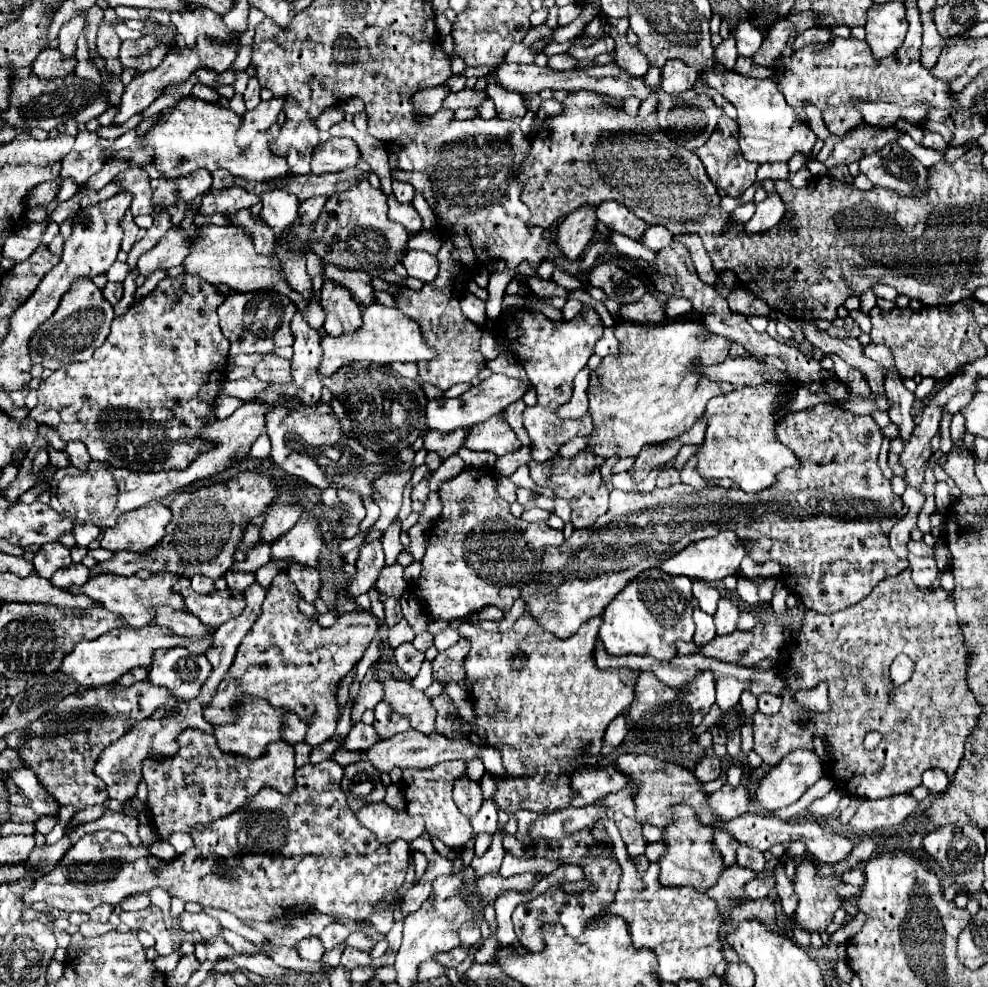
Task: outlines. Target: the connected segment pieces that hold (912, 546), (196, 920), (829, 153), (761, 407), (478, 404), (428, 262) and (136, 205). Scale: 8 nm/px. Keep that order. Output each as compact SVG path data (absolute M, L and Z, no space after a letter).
M910 540L908 542L908 552L916 554L916 556L932 556L934 554L934 548L928 546L926 542L914 542L914 540Z
M184 912L184 914L180 916L180 928L182 928L184 932L198 932L202 938L210 938L210 936L220 934L220 924L218 924L218 920L206 916L204 912L198 912L198 914Z
M862 124L848 132L844 138L831 135L817 155L817 160L830 169L838 164L849 165L854 160L862 160L864 154L874 154L884 148L884 144L894 142L898 136L896 128L880 130Z
M728 356L724 362L703 366L694 364L694 370L712 380L730 382L734 386L726 396L716 396L704 410L706 436L694 454L698 472L704 478L730 478L744 492L760 492L776 482L776 474L786 466L798 468L796 456L780 444L774 436L776 402L782 390L792 386L784 372L772 370L754 358Z
M492 374L488 380L480 382L478 386L472 386L470 390L466 390L464 394L460 394L456 398L442 396L442 398L430 400L426 406L426 426L428 426L428 430L438 430L438 432L452 432L458 428L470 428L474 424L488 420L488 416L494 416L500 410L508 408L512 402L522 398L526 390L528 390L528 384L522 380L514 380L504 374Z
M408 250L402 258L402 266L406 268L408 276L418 278L422 282L432 282L438 274L436 258L424 250Z
M138 166L128 168L128 170L120 172L118 182L120 182L120 188L124 192L132 194L132 212L134 212L134 216L152 214L150 178L148 178L148 174L144 170L140 170Z

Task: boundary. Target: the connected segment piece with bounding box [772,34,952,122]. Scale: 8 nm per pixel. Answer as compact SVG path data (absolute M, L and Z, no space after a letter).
M912 34L904 40L904 46L900 48L900 52L896 52L894 56L882 58L882 60L874 60L872 52L868 52L868 44L856 38L834 38L828 44L814 44L814 46L804 46L804 48L796 50L789 58L776 59L774 65L782 64L785 67L783 74L778 74L774 70L772 80L777 88L784 94L789 105L794 109L797 120L804 121L806 104L814 104L816 108L820 108L822 112L834 106L840 106L852 101L855 107L856 100L866 100L870 102L886 102L900 104L900 106L910 106L916 102L930 102L934 106L948 106L952 104L952 94L948 90L948 84L934 78L930 74L930 70L922 68L920 64L920 36Z

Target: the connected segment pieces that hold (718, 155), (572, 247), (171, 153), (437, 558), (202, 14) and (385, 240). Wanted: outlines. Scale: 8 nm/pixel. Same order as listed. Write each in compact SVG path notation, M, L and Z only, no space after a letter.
M728 120L728 122L720 122L720 124L714 128L712 136L708 138L708 142L706 142L704 146L700 146L698 150L694 150L694 152L698 154L698 158L702 160L710 182L712 182L718 190L722 190L724 194L728 194L728 196L732 196L732 198L740 198L742 192L756 182L756 168L758 168L758 164L752 164L752 162L748 162L748 160L744 158L738 139L738 124L736 124L734 120Z
M584 204L558 224L558 246L564 256L576 260L592 242L596 232L596 206Z
M182 96L176 106L168 108L166 112L162 112L162 118L142 136L142 140L144 140L144 146L146 148L152 148L154 150L152 164L156 166L156 170L164 178L188 176L188 174L192 174L196 170L202 170L202 168L206 168L208 172L214 172L214 170L224 168L232 176L244 176L246 180L260 180L260 182L262 180L272 180L272 178L282 178L282 176L288 176L290 174L290 168L288 168L286 160L280 158L280 156L274 156L270 152L270 138L266 134L260 136L258 144L254 142L248 148L236 146L234 134L236 134L236 128L238 126L240 126L240 116L236 116L232 110L226 110L222 106L204 102L200 98L194 98L194 96Z
M462 470L458 476L446 480L440 490L442 514L432 524L428 536L428 548L422 560L422 574L412 582L412 592L434 618L452 620L478 612L486 604L496 604L504 612L512 608L512 602L520 596L520 588L534 580L540 572L540 560L546 544L562 544L560 530L550 528L546 522L522 522L510 514L510 506L496 494L494 476L480 470Z
M194 6L184 12L170 12L170 20L184 36L188 48L194 46L198 36L212 36L212 38L226 38L226 40L234 36L234 32L224 26L222 16L204 6Z
M364 176L356 178L354 186L336 192L328 198L310 236L316 254L324 262L332 262L348 270L364 270L372 278L376 278L382 270L392 270L392 266L400 262L396 258L396 252L404 248L404 242L408 242L410 232L402 224L390 222L386 214L388 204L384 192L380 188L370 186L368 178Z

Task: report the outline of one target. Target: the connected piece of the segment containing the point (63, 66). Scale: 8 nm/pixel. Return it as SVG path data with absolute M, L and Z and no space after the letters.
M44 48L32 64L32 70L38 78L66 78L72 72L72 58L60 56L54 48Z

